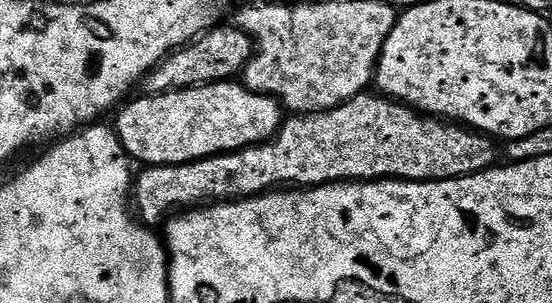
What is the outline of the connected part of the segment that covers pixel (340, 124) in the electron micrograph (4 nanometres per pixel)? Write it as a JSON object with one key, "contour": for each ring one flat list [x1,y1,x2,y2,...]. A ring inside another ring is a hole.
{"contour":[[366,92,339,104,334,110,286,117,274,138,260,146,248,146,245,150,217,154,213,158,200,158,198,162,185,162,182,166,150,166,142,169,142,174,138,178,136,175,132,183,131,202,136,217,153,228,156,222,164,223,182,208,253,198,278,188,329,186,342,180,371,182,382,178,402,178,405,182,438,182,462,178,490,169,498,161,497,146,498,143,489,135,471,130,468,126,423,114,380,92]]}

